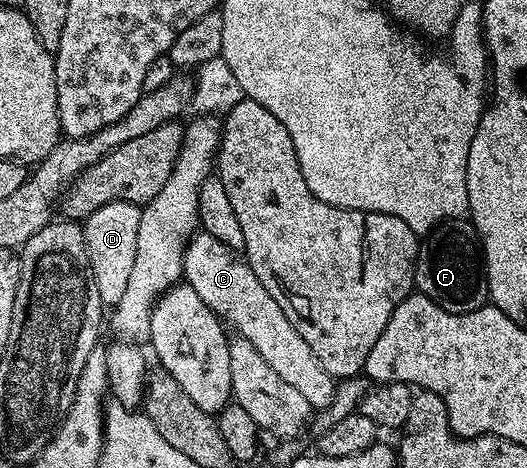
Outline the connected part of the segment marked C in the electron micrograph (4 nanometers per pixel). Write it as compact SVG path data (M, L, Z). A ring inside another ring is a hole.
M199 230L191 236L190 242L186 246L182 275L185 283L190 284L192 290L196 290L196 294L200 294L200 298L204 298L206 305L219 318L225 321L231 329L234 327L233 331L237 335L252 342L252 346L256 346L257 352L264 357L264 362L268 362L268 366L272 366L272 370L276 370L276 374L280 374L280 378L284 378L284 382L289 382L309 402L311 409L321 410L329 406L336 387L335 377L330 376L328 370L324 370L324 366L320 366L320 358L316 358L316 354L312 354L312 350L308 347L308 342L304 342L304 338L300 338L300 330L296 330L296 326L292 326L292 322L288 322L288 314L284 314L284 310L280 310L276 298L272 298L272 294L268 294L268 290L264 290L260 278L256 278L256 274L252 274L249 264L239 253L224 246L224 242L220 242L220 238L212 238L212 234Z

